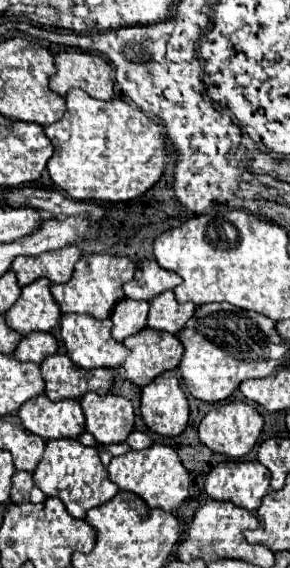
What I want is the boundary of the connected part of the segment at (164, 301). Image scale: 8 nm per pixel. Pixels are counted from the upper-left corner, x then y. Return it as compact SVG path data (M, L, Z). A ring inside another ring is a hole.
M164 291L158 299L150 301L150 313L148 313L148 327L168 333L178 333L186 321L194 315L196 305L194 303L178 303L172 291Z

